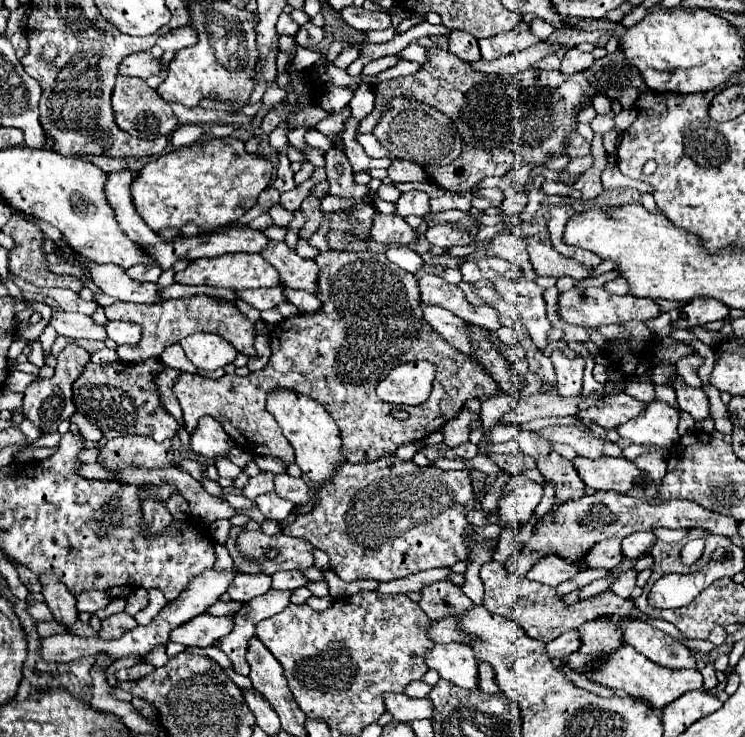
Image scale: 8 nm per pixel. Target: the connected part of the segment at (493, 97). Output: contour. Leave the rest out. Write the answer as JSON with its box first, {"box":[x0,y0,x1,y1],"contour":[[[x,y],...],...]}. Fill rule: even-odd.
{"box":[357,47,653,193],"contour":[[[431,47],[431,49],[427,49],[427,63],[423,63],[417,73],[381,81],[381,83],[373,85],[371,89],[375,93],[375,107],[361,121],[357,133],[373,133],[377,121],[381,119],[383,113],[389,111],[389,103],[395,97],[417,99],[451,117],[453,125],[457,127],[457,131],[463,139],[463,153],[449,165],[443,165],[443,167],[425,165],[423,169],[431,183],[435,183],[437,187],[443,187],[447,191],[453,191],[453,193],[471,191],[471,187],[477,185],[481,179],[493,177],[493,175],[499,177],[499,173],[501,175],[507,173],[509,171],[509,153],[515,157],[515,165],[531,165],[531,167],[545,165],[545,161],[549,161],[553,155],[565,155],[565,151],[567,151],[565,139],[569,133],[577,131],[577,115],[579,115],[579,111],[583,111],[587,107],[589,99],[593,99],[595,95],[607,95],[611,101],[619,101],[623,109],[637,109],[639,97],[653,93],[643,83],[639,69],[635,69],[629,63],[629,59],[625,57],[625,53],[621,49],[617,49],[615,53],[609,53],[601,59],[595,59],[595,63],[589,69],[573,73],[573,75],[565,75],[561,71],[545,71],[545,69],[533,69],[533,71],[525,71],[521,75],[487,75],[487,73],[479,73],[479,71],[471,69],[469,63],[461,61],[459,57],[451,55],[449,51]]]}

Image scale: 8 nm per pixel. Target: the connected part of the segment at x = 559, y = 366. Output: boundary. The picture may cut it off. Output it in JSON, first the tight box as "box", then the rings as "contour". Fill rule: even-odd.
{"box":[551,351,585,397],"contour":[[[553,351],[551,361],[555,365],[559,393],[565,395],[565,397],[579,395],[581,389],[583,389],[583,367],[585,367],[583,357],[569,359],[561,351]]]}

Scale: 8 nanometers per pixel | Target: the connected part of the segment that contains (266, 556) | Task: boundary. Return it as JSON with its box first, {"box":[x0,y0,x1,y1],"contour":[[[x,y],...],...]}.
{"box":[237,531,313,575],"contour":[[[243,531],[237,537],[237,549],[245,561],[253,561],[267,575],[313,565],[313,545],[283,533],[265,535],[261,531]]]}

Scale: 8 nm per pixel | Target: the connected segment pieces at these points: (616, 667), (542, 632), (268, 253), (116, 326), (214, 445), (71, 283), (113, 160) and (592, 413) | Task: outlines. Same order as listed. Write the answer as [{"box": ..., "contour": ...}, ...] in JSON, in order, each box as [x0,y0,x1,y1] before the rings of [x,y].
[{"box":[591,645,725,709],"contour":[[[625,645],[623,649],[617,649],[615,653],[609,653],[603,659],[595,659],[595,665],[597,665],[597,669],[591,675],[593,681],[597,681],[597,683],[601,683],[609,689],[623,689],[627,695],[641,699],[641,701],[647,701],[653,709],[663,709],[667,703],[675,701],[677,697],[681,697],[687,691],[701,691],[703,689],[705,693],[709,693],[713,697],[717,697],[717,693],[725,691],[725,683],[719,683],[717,687],[707,691],[701,683],[703,677],[697,669],[675,669],[675,671],[671,671],[667,667],[655,665],[653,661],[649,661],[647,657],[637,653],[635,647],[631,647],[631,645]]]},{"box":[479,561,645,643],"contour":[[[499,561],[483,563],[479,575],[481,575],[481,581],[485,585],[483,605],[487,605],[493,613],[515,621],[529,637],[543,641],[543,643],[549,643],[549,641],[557,639],[559,635],[563,635],[565,631],[579,629],[579,625],[583,625],[585,621],[591,621],[591,619],[603,617],[603,615],[635,615],[635,617],[645,619],[633,607],[631,599],[615,597],[615,593],[611,593],[611,591],[603,591],[601,595],[595,595],[595,597],[577,601],[573,605],[567,605],[565,599],[557,593],[555,587],[529,581],[527,577],[513,575],[513,573],[509,573],[507,565],[499,563]]]},{"box":[261,239,317,293],"contour":[[[269,239],[267,247],[261,251],[261,255],[275,269],[279,269],[283,285],[315,293],[317,265],[313,259],[299,257],[297,251],[293,251],[285,241],[273,241],[273,239]]]},{"box":[105,321,141,345],"contour":[[[107,321],[105,323],[107,335],[117,343],[127,343],[127,345],[137,345],[141,337],[141,329],[137,323],[127,323],[127,321]]]},{"box":[191,417,235,461],"contour":[[[203,417],[191,435],[191,447],[195,453],[215,461],[219,457],[227,457],[235,445],[229,441],[221,425],[213,421],[213,417]]]},{"box":[1,213,83,289],"contour":[[[13,213],[11,219],[7,221],[7,225],[1,229],[5,235],[13,237],[15,247],[9,251],[9,271],[13,273],[13,277],[23,279],[35,287],[65,287],[65,289],[81,289],[83,283],[79,277],[73,275],[55,275],[49,271],[47,267],[47,255],[43,251],[43,241],[45,241],[45,233],[41,231],[41,227],[33,221],[27,221],[25,217],[21,217],[19,213]]]},{"box":[85,155,127,173],"contour":[[[85,155],[87,161],[91,161],[93,165],[97,165],[99,169],[103,169],[105,173],[115,171],[115,169],[127,169],[127,161],[119,159],[119,157],[109,157],[109,155]]]},{"box":[579,393,647,429],"contour":[[[617,393],[611,397],[605,397],[603,401],[599,401],[599,405],[579,411],[579,419],[583,419],[585,425],[589,425],[589,421],[599,423],[601,427],[613,429],[615,425],[621,425],[623,421],[629,421],[637,415],[641,415],[645,411],[647,403],[627,395],[627,393]]]}]

